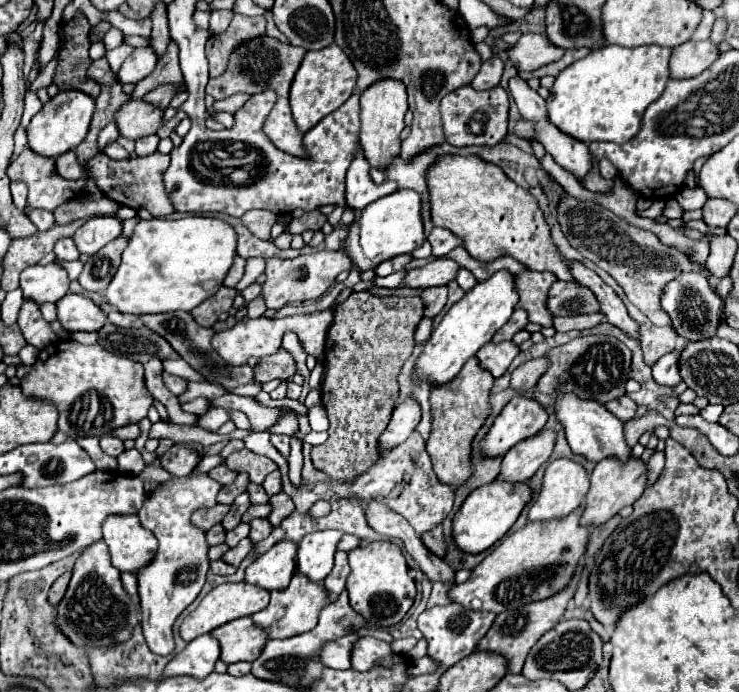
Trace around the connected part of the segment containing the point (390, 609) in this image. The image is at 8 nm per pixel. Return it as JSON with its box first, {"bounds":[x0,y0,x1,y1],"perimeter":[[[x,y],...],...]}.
{"bounds":[347,541,415,627],"perimeter":[[[373,541],[349,551],[349,565],[351,575],[347,579],[347,591],[351,607],[373,627],[397,625],[415,599],[415,581],[409,577],[409,567],[401,549],[389,541]]]}

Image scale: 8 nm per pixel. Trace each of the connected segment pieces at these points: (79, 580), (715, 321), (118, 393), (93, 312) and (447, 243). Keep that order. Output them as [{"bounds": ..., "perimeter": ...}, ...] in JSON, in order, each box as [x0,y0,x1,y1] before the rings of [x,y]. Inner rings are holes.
[{"bounds":[57,541,139,647],"perimeter":[[[103,541],[89,545],[73,567],[73,577],[65,597],[57,603],[57,629],[81,647],[113,647],[131,639],[133,629],[139,625],[139,611],[121,585],[121,573],[109,561],[109,551]]]},{"bounds":[661,273,723,341],"perimeter":[[[681,273],[669,285],[665,285],[661,295],[661,307],[671,317],[673,329],[679,337],[687,341],[703,341],[715,337],[721,325],[721,307],[723,299],[715,293],[703,273]]]},{"bounds":[21,341,153,439],"perimeter":[[[59,341],[57,345],[45,347],[33,363],[33,371],[21,379],[21,389],[29,397],[53,401],[59,409],[59,429],[73,439],[101,437],[103,433],[111,433],[117,427],[139,423],[147,417],[147,411],[153,405],[153,397],[145,387],[141,363],[117,357],[105,351],[101,345],[81,345],[77,341]]]},{"bounds":[57,293,107,331],"perimeter":[[[67,293],[57,301],[57,319],[65,331],[99,331],[107,323],[107,315],[85,295]]]},{"bounds":[427,227,463,257],"perimeter":[[[435,227],[435,229],[431,231],[431,235],[427,237],[427,241],[429,241],[431,247],[433,247],[433,257],[443,257],[443,255],[447,255],[451,249],[455,249],[455,247],[459,247],[459,245],[463,243],[457,235],[453,235],[451,231],[441,229],[441,227]]]}]

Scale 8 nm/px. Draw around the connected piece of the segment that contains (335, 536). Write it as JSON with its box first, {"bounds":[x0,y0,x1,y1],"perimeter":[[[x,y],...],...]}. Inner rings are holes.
{"bounds":[297,531,343,583],"perimeter":[[[317,531],[305,535],[299,541],[297,571],[307,575],[315,583],[321,583],[333,569],[333,555],[341,537],[343,533],[337,531]]]}

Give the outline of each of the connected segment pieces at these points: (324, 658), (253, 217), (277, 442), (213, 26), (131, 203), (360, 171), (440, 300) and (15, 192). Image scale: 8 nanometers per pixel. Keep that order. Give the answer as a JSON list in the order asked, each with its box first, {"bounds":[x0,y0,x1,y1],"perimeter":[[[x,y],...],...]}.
[{"bounds":[321,635,359,669],"perimeter":[[[347,635],[321,649],[321,663],[333,669],[351,669],[351,649],[359,635]]]},{"bounds":[243,211,277,239],"perimeter":[[[247,211],[243,217],[243,223],[249,227],[249,231],[261,239],[269,239],[269,233],[271,233],[271,227],[275,225],[277,221],[277,215],[269,213],[269,211]]]},{"bounds":[271,435,291,457],"perimeter":[[[271,435],[271,443],[279,449],[279,453],[281,453],[283,457],[289,455],[289,441],[291,441],[289,435]]]},{"bounds":[209,11,233,33],"perimeter":[[[215,11],[211,13],[211,23],[209,23],[209,31],[211,33],[221,33],[229,27],[229,21],[233,19],[233,11]]]},{"bounds":[85,153,175,217],"perimeter":[[[95,153],[93,157],[89,157],[85,161],[85,173],[89,179],[95,181],[97,189],[117,201],[119,205],[127,205],[131,209],[147,209],[153,217],[167,217],[175,211],[167,189],[163,185],[163,173],[169,167],[169,155],[161,155],[151,153],[149,157],[131,157],[131,159],[123,159],[123,161],[115,161],[111,157],[107,157],[105,153]]]},{"bounds":[345,151,399,211],"perimeter":[[[359,151],[359,155],[355,157],[355,161],[351,163],[351,167],[347,171],[345,207],[355,209],[355,211],[363,211],[369,203],[399,189],[399,185],[395,181],[387,181],[385,185],[375,185],[369,177],[369,169],[371,169],[369,163],[365,161],[363,153]]]},{"bounds":[420,287,447,319],"perimeter":[[[441,287],[441,289],[425,288],[420,297],[425,301],[425,317],[433,319],[447,303],[447,287]]]},{"bounds":[11,181,27,211],"perimeter":[[[11,181],[11,195],[13,195],[15,207],[23,211],[25,201],[27,201],[27,185],[23,181]]]}]

